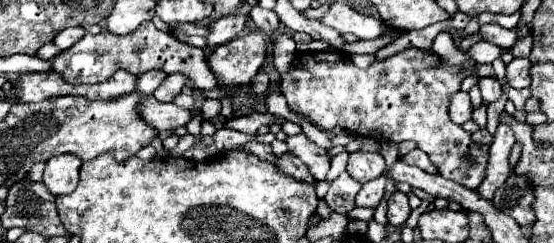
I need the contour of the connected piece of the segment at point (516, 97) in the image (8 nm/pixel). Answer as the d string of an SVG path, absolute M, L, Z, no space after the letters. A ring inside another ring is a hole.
M500 80L500 84L502 84L502 90L506 92L508 100L514 102L516 110L524 112L524 104L526 104L526 100L530 98L530 90L528 90L528 88L524 88L524 90L516 90L516 88L512 88L512 86L508 84L508 80Z

